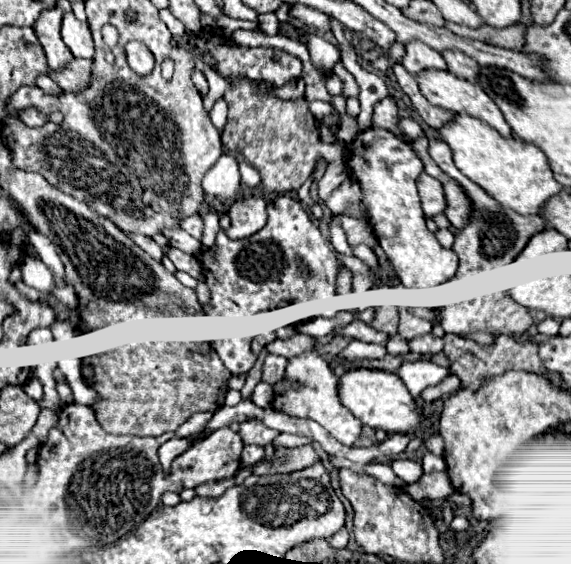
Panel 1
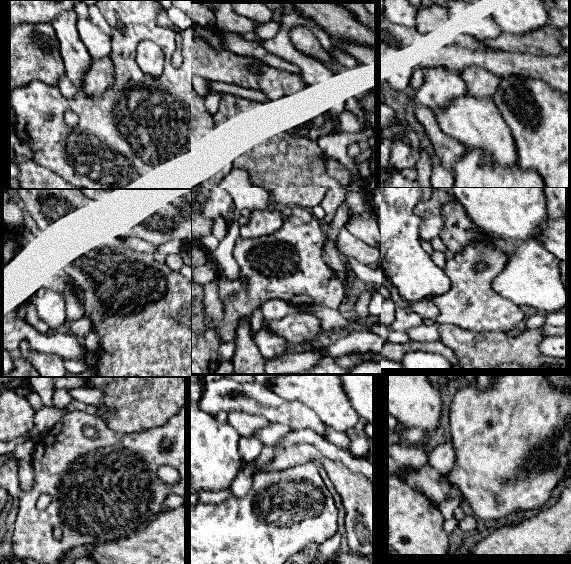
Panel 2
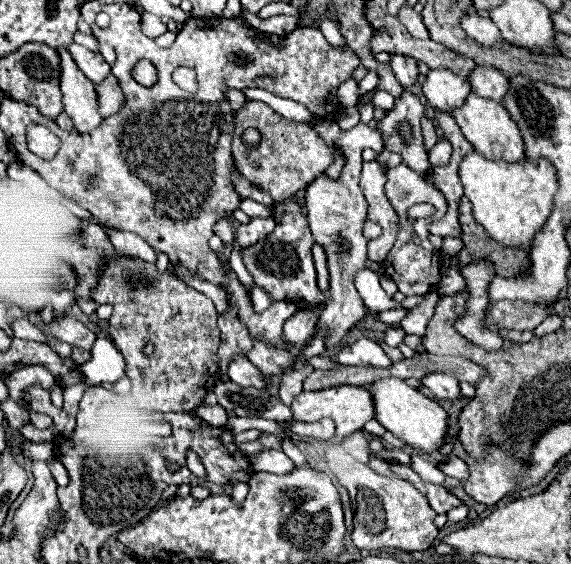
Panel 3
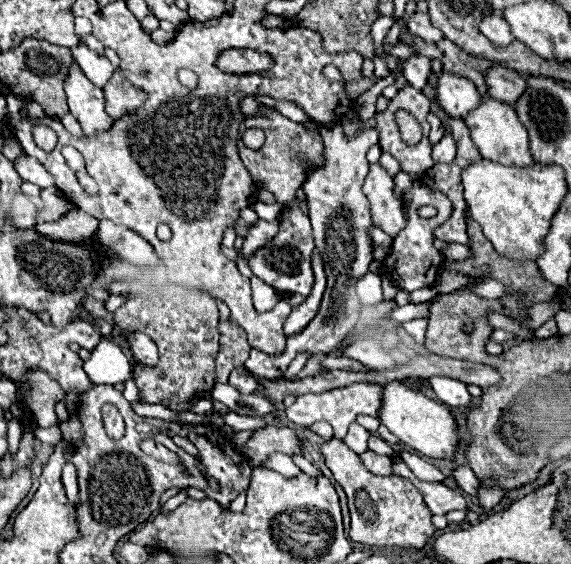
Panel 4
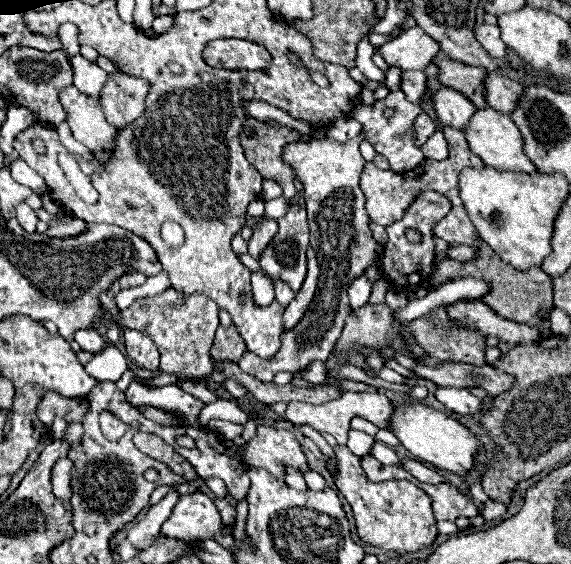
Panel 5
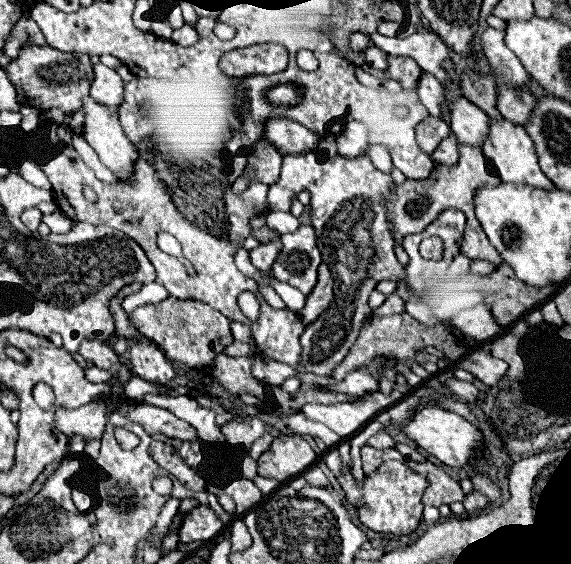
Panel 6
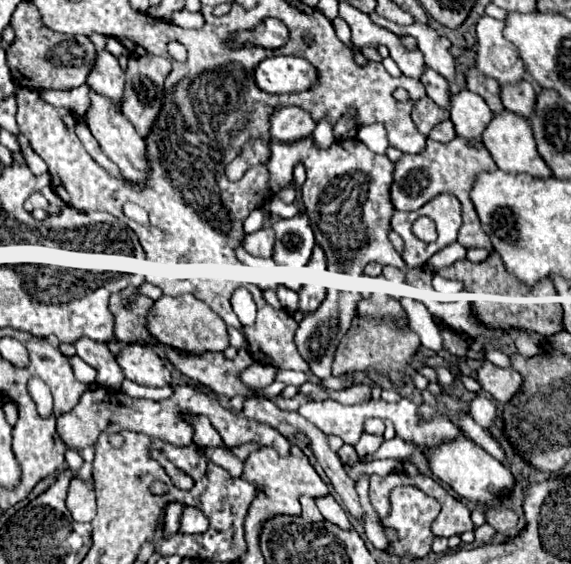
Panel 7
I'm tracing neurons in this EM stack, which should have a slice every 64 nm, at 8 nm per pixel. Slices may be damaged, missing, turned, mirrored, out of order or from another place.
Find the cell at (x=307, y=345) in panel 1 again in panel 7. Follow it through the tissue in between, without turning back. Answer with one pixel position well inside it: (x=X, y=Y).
(x=313, y=293)

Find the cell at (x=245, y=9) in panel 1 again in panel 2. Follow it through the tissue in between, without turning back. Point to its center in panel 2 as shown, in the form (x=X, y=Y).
(x=227, y=20)

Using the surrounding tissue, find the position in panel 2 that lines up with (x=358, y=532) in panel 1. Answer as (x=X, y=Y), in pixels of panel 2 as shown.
(x=350, y=529)

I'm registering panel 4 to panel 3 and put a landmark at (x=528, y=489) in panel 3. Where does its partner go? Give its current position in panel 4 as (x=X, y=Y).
(x=528, y=490)

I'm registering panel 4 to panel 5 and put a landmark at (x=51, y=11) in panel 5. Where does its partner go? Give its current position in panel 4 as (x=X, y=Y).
(x=64, y=5)

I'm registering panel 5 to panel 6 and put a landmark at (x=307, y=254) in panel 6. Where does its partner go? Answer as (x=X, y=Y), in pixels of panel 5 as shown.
(x=299, y=239)

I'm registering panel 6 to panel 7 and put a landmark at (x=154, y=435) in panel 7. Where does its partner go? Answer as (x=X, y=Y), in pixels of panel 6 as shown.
(x=161, y=434)

